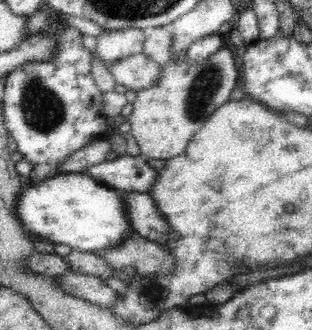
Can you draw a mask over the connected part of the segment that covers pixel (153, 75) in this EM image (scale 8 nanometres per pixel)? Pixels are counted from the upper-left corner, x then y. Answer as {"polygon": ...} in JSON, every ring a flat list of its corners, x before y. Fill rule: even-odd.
{"polygon":[[143,53,119,60,108,69,116,84,134,92,153,88,163,74,163,66]]}

